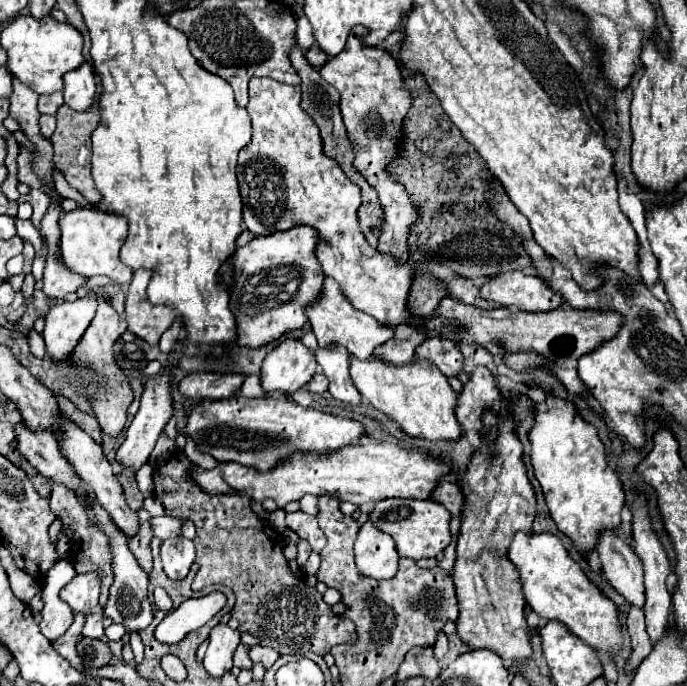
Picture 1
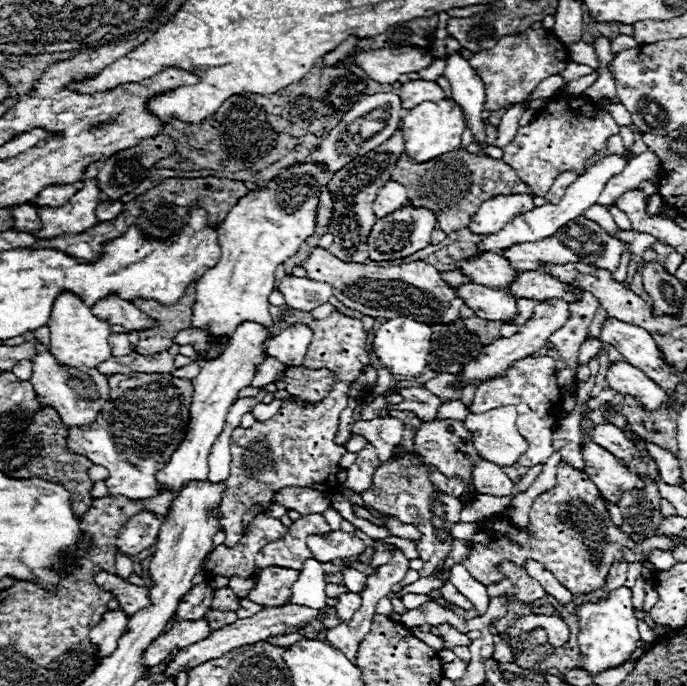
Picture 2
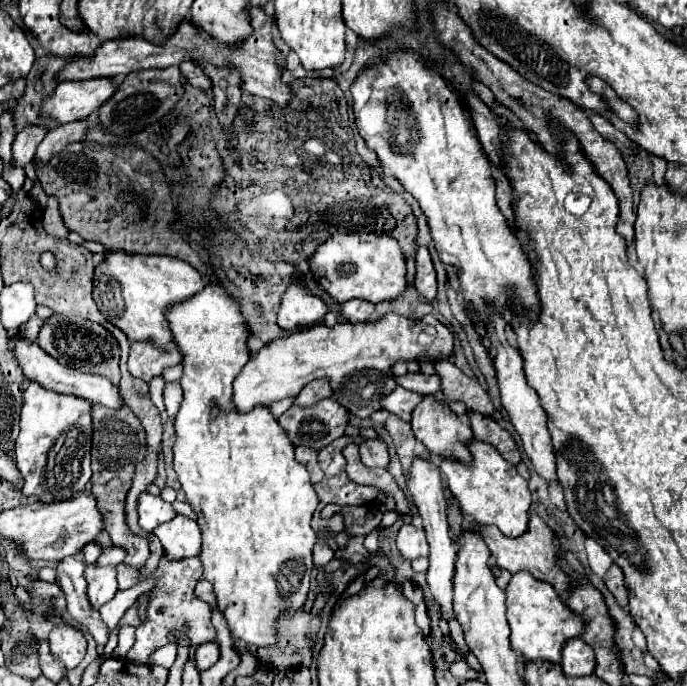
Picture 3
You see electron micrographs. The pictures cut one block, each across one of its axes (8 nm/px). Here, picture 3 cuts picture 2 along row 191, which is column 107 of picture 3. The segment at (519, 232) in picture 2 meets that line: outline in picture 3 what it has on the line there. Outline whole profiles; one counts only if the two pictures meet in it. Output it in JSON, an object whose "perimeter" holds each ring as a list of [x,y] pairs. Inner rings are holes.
{"perimeter":[[[86,566],[86,582],[88,582],[88,600],[94,606],[94,610],[100,610],[106,602],[110,602],[118,590],[116,584],[116,568],[96,568]]]}

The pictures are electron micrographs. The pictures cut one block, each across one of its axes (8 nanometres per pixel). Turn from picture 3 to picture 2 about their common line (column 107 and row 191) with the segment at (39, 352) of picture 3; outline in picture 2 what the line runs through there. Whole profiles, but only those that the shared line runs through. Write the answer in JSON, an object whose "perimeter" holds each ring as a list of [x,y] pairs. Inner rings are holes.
{"perimeter":[[[390,180],[390,182],[386,182],[386,186],[382,186],[380,194],[376,194],[376,200],[374,200],[372,210],[374,210],[374,214],[378,218],[382,218],[382,216],[394,212],[396,208],[406,206],[406,204],[410,204],[410,198],[406,194],[406,188],[402,184],[398,184],[398,182]]]}

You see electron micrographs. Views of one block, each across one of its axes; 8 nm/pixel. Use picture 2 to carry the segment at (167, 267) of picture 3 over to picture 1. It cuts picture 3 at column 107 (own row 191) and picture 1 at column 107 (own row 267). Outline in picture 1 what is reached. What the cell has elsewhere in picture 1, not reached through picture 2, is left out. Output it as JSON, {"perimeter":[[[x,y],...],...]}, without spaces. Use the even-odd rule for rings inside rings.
{"perimeter":[[[76,208],[72,212],[64,212],[60,218],[60,250],[64,264],[70,266],[76,274],[84,278],[92,276],[108,276],[114,284],[130,284],[132,270],[124,266],[118,258],[118,250],[128,234],[128,222],[116,214],[102,214],[88,208]]]}

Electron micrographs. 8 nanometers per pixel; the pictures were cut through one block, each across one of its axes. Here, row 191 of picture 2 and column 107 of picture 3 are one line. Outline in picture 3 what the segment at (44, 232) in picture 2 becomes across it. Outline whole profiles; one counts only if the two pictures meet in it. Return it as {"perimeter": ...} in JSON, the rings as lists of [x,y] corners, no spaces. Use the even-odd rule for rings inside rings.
{"perimeter":[[[110,78],[60,82],[54,92],[44,98],[40,116],[56,120],[58,124],[86,120],[114,94],[114,90]]]}

